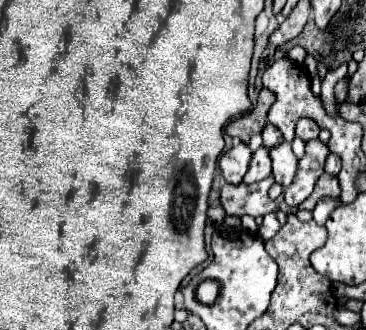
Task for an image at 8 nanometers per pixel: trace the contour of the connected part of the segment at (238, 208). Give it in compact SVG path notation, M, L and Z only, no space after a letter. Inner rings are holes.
M269 176L261 182L255 184L237 184L237 186L229 186L225 184L221 188L221 206L225 208L227 216L267 216L267 214L275 214L279 224L283 226L287 222L287 216L283 212L277 210L277 204L267 196L269 186L275 180Z

